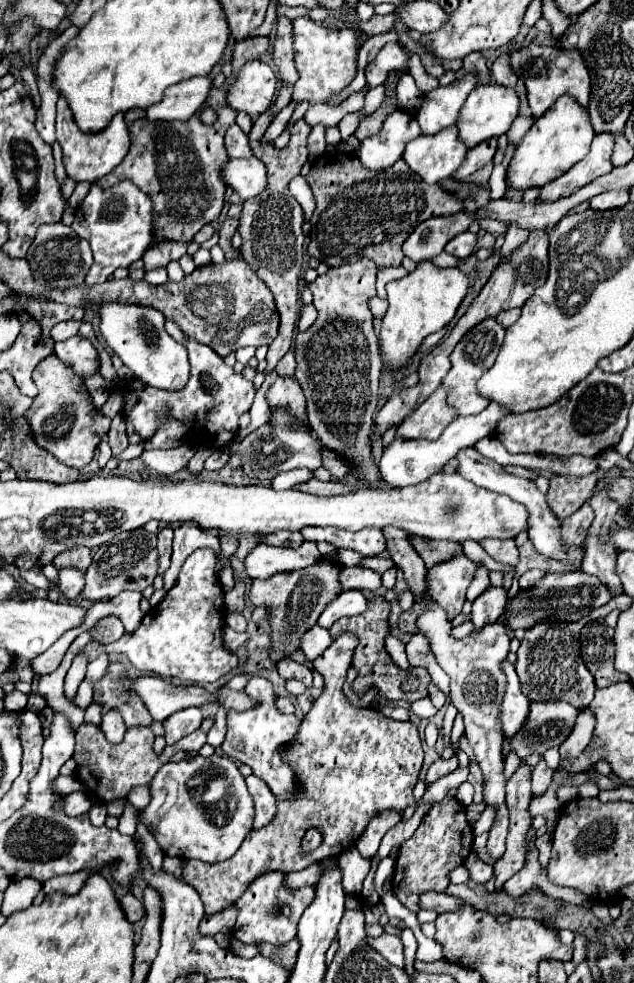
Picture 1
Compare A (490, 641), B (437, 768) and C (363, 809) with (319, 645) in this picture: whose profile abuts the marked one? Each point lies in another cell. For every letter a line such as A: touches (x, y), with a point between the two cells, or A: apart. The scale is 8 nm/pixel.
A: apart
B: apart
C: touches (324, 650)

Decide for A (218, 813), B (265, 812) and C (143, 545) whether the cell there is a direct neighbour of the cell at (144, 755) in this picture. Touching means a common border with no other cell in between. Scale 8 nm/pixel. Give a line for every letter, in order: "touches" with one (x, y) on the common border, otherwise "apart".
A: touches (158, 770)
B: apart
C: apart

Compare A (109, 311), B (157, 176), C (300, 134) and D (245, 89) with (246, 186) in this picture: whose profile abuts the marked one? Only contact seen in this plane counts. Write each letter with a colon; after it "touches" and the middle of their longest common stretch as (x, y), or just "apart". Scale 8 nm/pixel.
A: apart
B: touches (222, 174)
C: touches (266, 175)
D: apart

